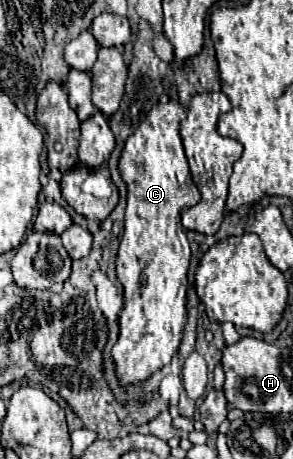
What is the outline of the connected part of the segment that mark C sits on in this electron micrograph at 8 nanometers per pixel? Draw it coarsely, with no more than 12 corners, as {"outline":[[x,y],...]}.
{"outline":[[179,99],[127,137],[121,385],[177,353],[201,201]]}

